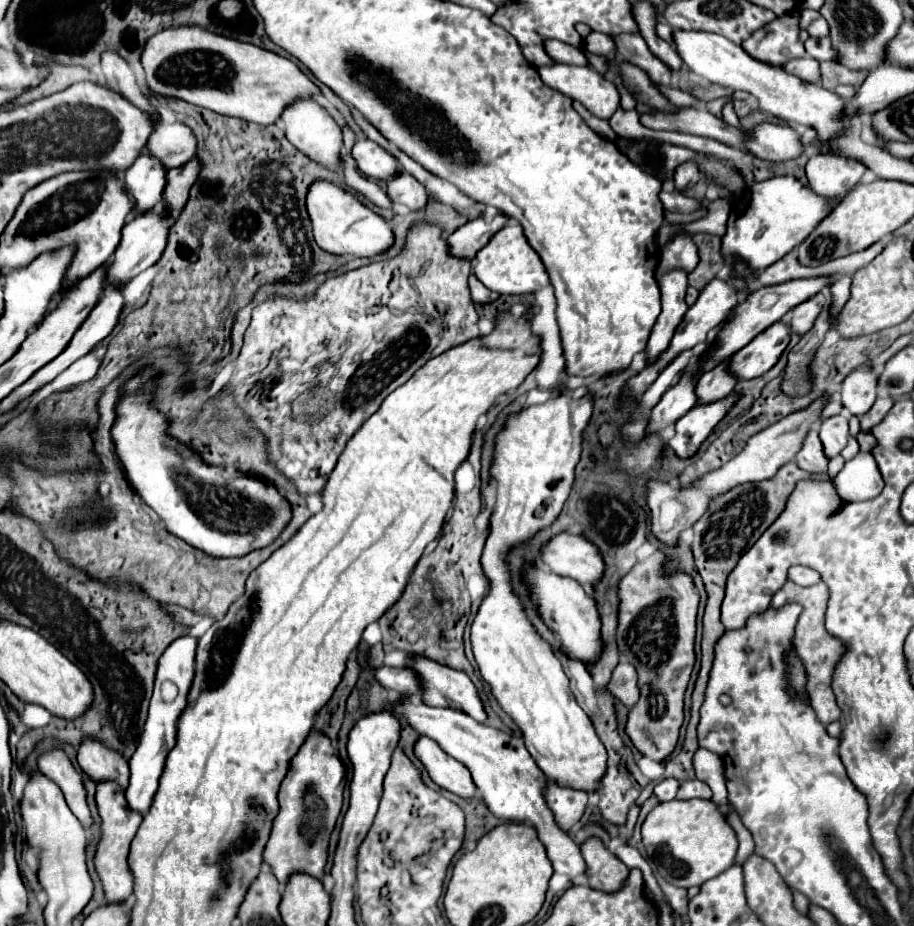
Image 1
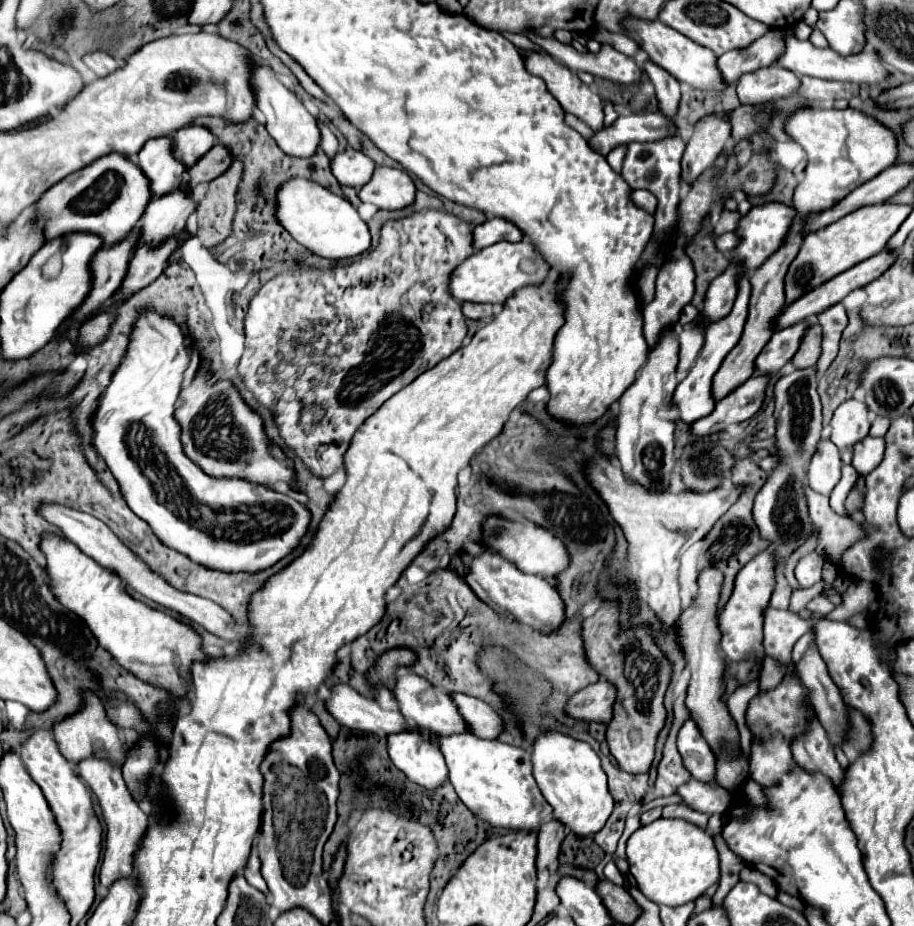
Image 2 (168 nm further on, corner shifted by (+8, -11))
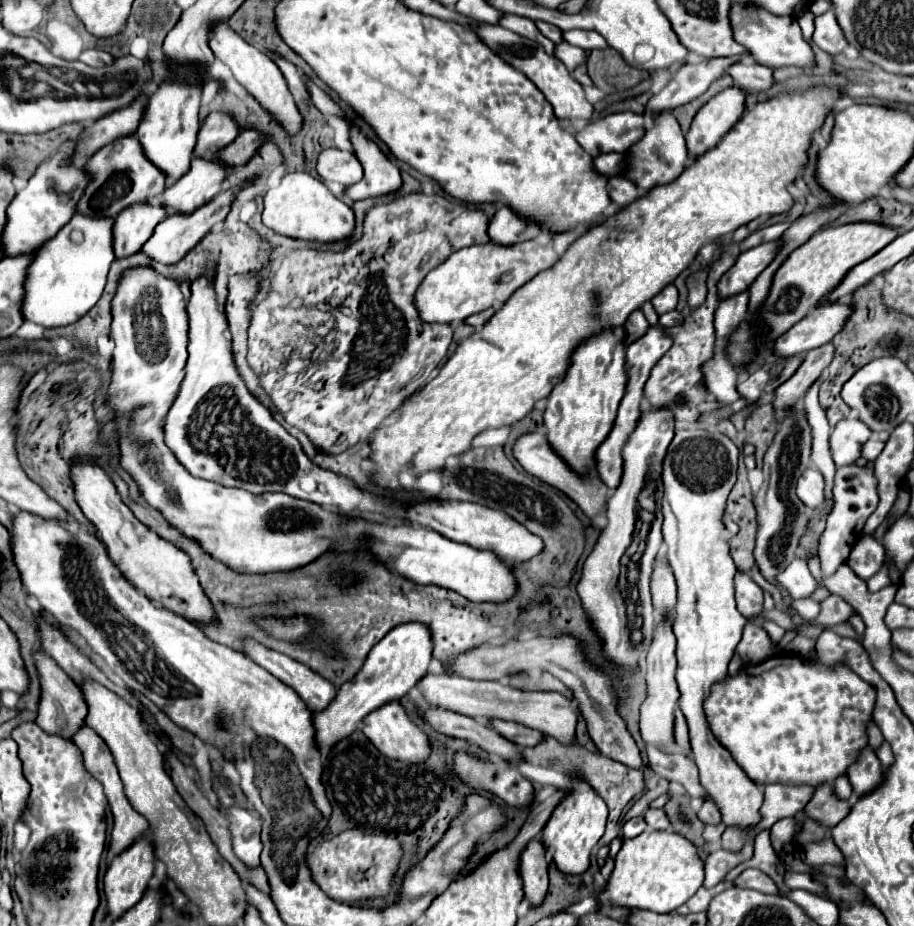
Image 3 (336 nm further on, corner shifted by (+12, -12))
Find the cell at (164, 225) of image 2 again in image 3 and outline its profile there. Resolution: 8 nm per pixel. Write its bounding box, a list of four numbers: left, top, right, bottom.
[160,158,226,212]

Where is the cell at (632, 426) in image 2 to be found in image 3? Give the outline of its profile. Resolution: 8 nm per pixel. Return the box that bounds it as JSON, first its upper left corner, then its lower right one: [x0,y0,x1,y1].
[578,402,674,666]

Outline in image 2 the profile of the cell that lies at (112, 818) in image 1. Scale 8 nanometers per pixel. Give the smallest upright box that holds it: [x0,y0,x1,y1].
[78,757,148,887]

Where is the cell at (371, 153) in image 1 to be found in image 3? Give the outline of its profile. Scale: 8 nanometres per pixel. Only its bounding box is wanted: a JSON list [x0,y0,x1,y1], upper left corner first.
[316,148,364,207]

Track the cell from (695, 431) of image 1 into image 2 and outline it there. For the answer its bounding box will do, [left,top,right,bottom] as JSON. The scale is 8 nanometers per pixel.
[692,375,770,437]

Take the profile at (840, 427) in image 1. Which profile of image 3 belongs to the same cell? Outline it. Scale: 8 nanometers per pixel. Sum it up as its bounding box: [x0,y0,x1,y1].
[796,468,824,508]

